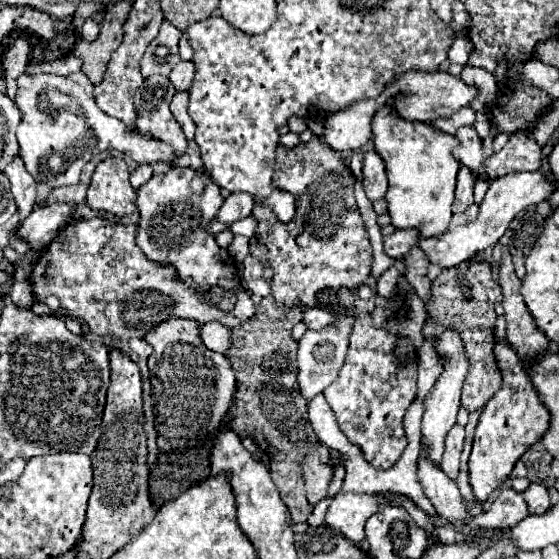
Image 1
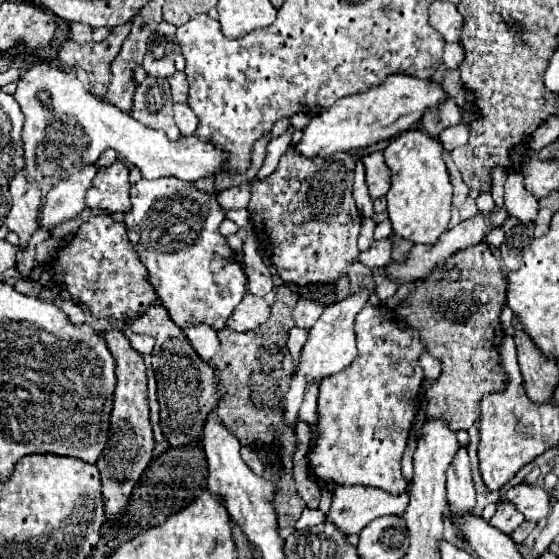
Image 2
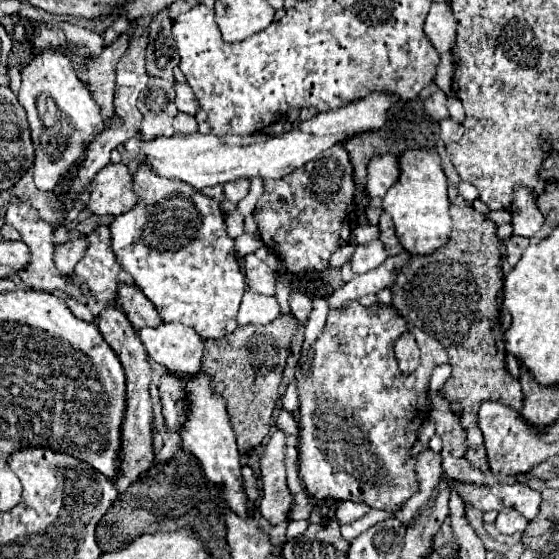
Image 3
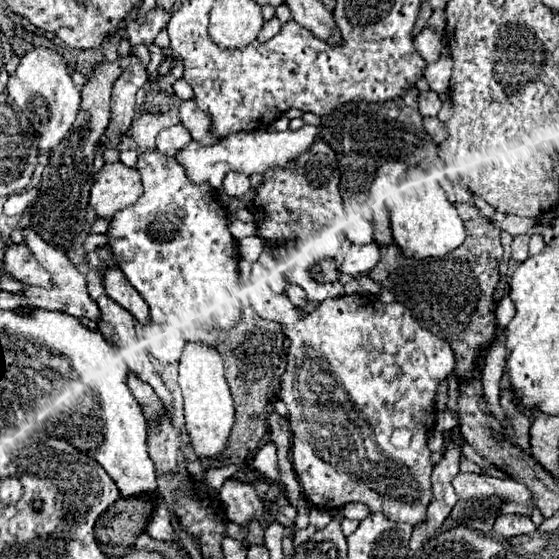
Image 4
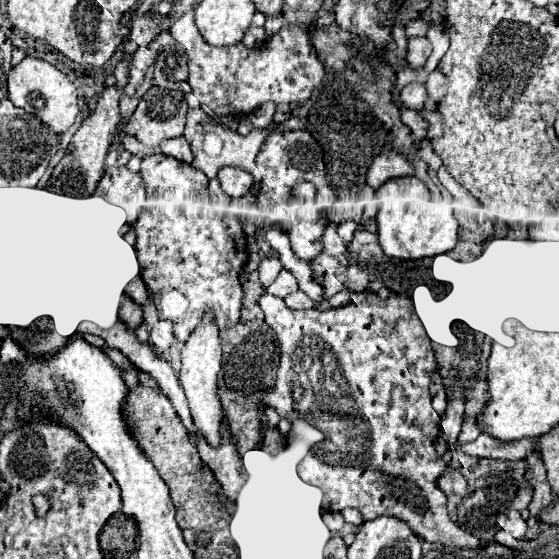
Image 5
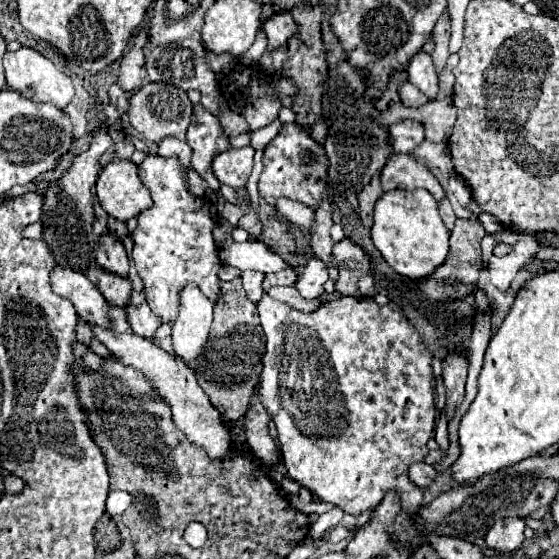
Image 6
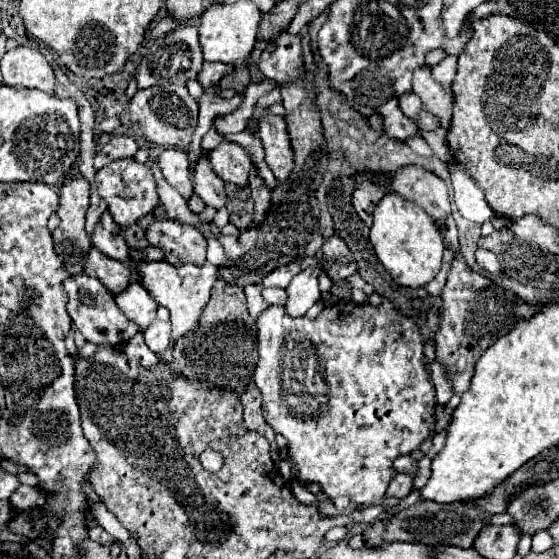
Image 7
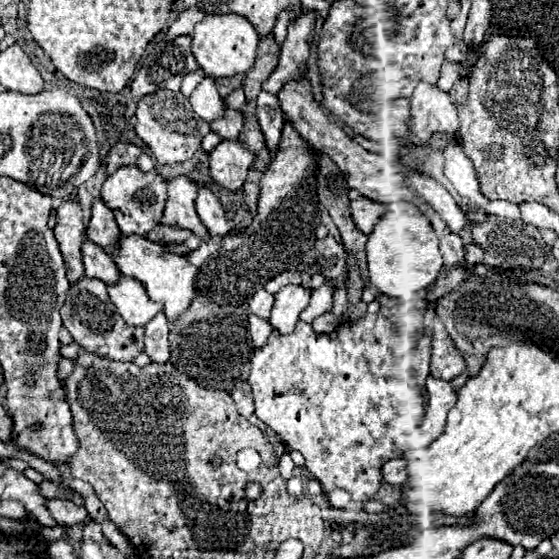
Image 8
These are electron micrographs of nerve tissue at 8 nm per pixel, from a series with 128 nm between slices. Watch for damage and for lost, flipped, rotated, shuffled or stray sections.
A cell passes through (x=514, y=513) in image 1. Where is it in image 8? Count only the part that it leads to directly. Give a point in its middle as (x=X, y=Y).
(x=482, y=556)

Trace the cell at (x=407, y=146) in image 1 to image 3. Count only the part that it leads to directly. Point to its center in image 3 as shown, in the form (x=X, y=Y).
(x=421, y=211)

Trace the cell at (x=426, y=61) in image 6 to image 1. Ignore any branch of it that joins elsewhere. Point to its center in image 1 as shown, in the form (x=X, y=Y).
(x=441, y=2)

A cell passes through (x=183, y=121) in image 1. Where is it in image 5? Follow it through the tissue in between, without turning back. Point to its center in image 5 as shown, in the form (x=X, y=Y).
(x=178, y=148)

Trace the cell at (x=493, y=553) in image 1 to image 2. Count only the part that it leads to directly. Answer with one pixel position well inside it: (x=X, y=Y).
(x=523, y=533)

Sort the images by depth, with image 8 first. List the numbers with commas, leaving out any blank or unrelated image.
8, 7, 6, 5, 4, 3, 2, 1

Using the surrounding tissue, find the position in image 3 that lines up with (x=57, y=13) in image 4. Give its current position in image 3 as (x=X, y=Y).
(x=60, y=11)

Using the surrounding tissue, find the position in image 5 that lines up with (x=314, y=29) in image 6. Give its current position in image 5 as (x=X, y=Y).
(x=306, y=23)

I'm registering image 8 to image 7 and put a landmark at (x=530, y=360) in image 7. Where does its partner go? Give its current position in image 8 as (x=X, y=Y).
(x=529, y=355)

